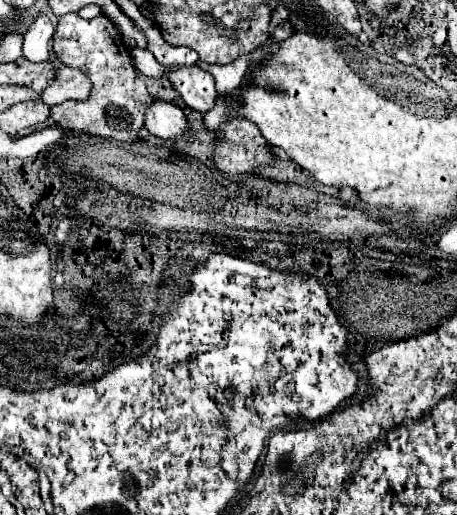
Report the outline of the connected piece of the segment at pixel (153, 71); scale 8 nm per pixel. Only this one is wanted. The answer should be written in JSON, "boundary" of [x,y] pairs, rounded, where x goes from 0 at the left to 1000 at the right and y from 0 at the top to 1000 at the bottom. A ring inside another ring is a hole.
{"boundary":[[[291,93],[291,97],[287,97],[287,113],[291,113],[295,132],[300,132],[309,144],[317,144],[317,148],[365,148],[361,136],[357,136],[357,128],[335,113],[330,101]]]}

